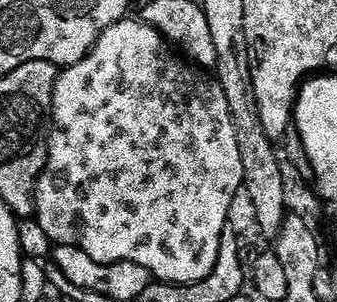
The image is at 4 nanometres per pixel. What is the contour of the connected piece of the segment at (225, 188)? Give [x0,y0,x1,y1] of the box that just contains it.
[34,16,244,286]

